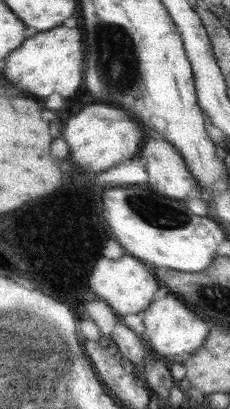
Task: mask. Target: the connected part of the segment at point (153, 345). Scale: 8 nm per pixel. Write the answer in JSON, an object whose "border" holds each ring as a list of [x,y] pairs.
{"border":[[[168,295],[164,299],[158,299],[144,311],[142,318],[144,331],[139,338],[156,353],[160,355],[182,355],[182,353],[195,353],[196,349],[204,343],[208,335],[208,325],[204,319],[196,317],[180,299],[174,295]]]}

